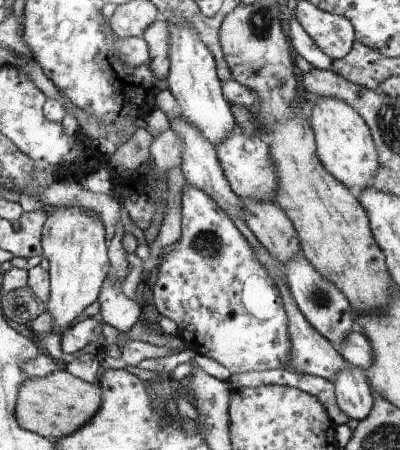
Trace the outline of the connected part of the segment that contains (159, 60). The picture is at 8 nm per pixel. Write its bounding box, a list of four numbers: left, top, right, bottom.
[142,21,171,80]

